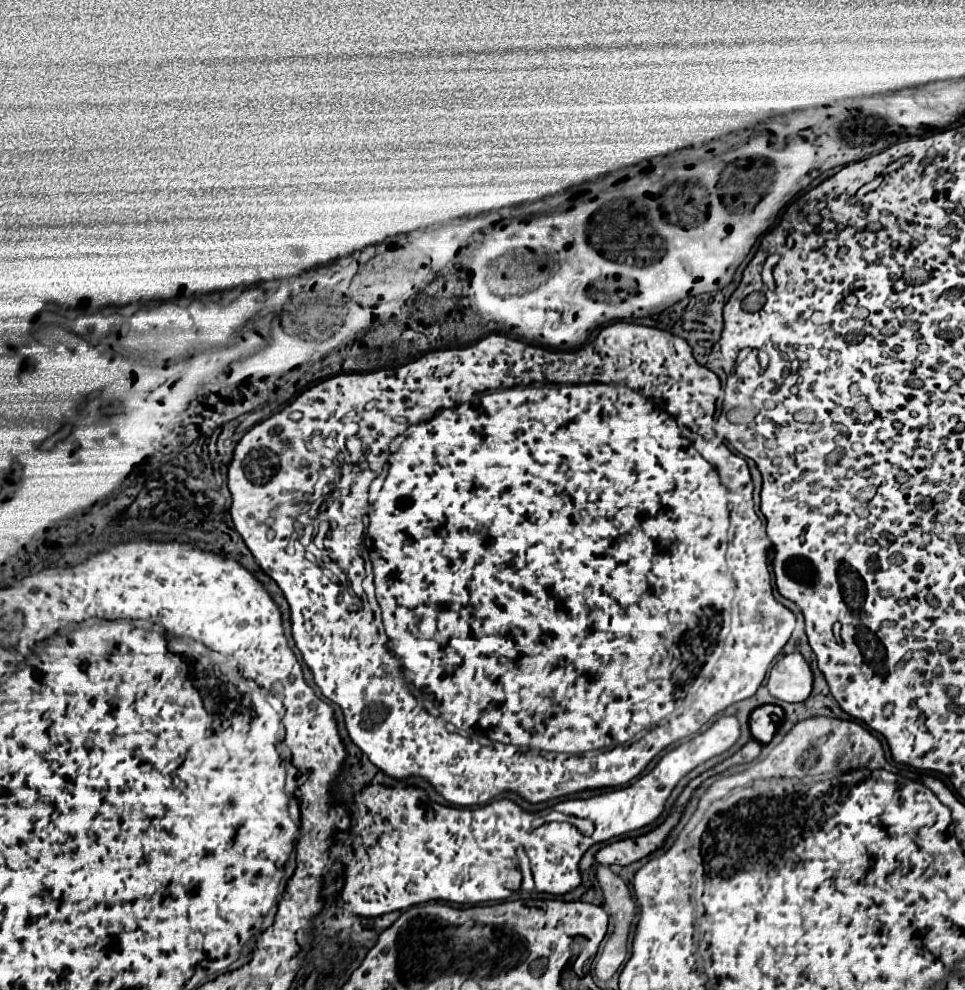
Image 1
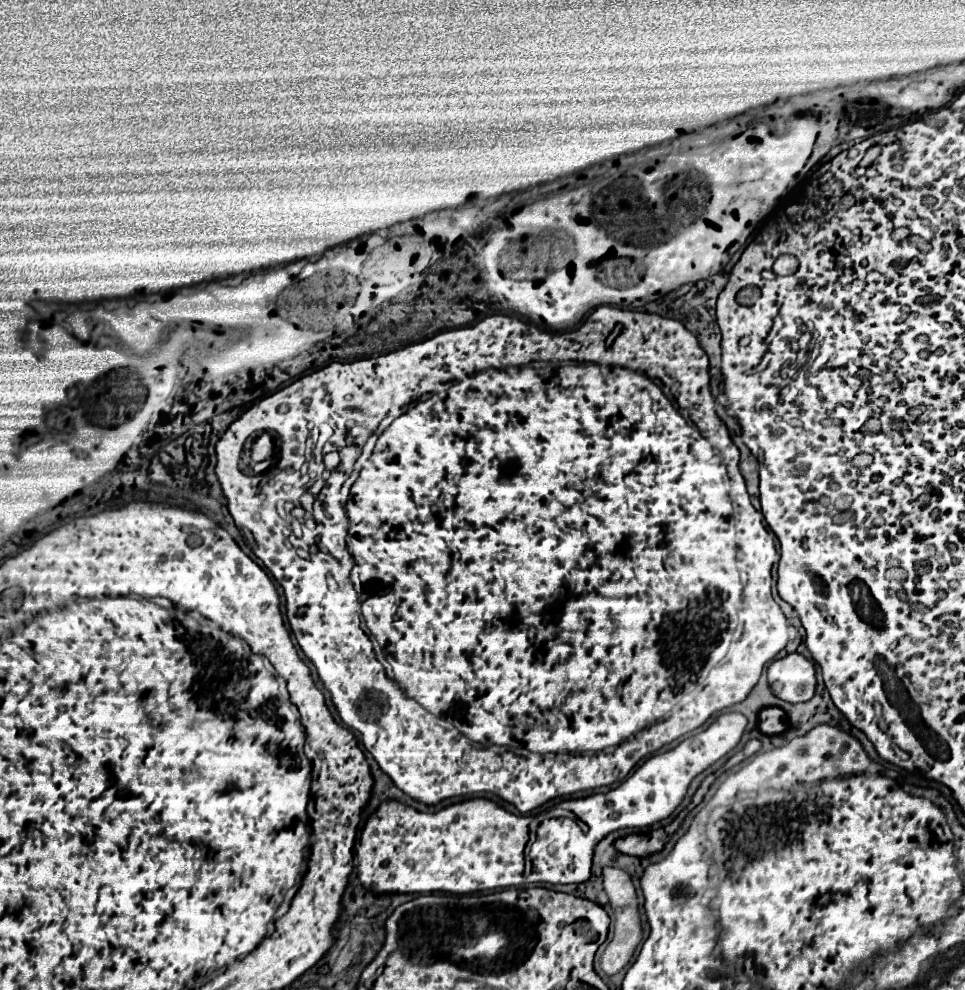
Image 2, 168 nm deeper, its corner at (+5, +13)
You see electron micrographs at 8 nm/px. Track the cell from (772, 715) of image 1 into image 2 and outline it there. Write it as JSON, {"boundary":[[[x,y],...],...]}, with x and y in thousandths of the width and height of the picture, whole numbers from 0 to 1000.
{"boundary":[[[792,715],[785,723],[785,735],[794,743],[810,741],[817,737],[817,725],[808,715]]]}

